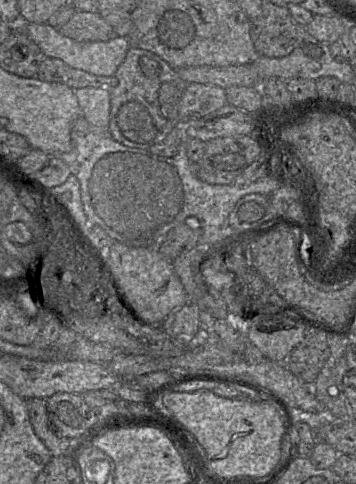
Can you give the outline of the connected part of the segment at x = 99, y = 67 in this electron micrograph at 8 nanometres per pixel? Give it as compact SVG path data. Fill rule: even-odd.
M47 23L24 24L23 30L38 45L45 57L59 59L70 68L83 70L95 76L115 76L130 48L128 38L120 36L115 36L109 41L77 42L63 36L56 28Z

